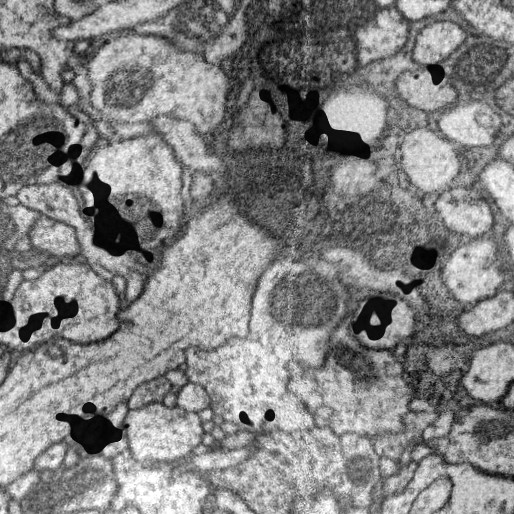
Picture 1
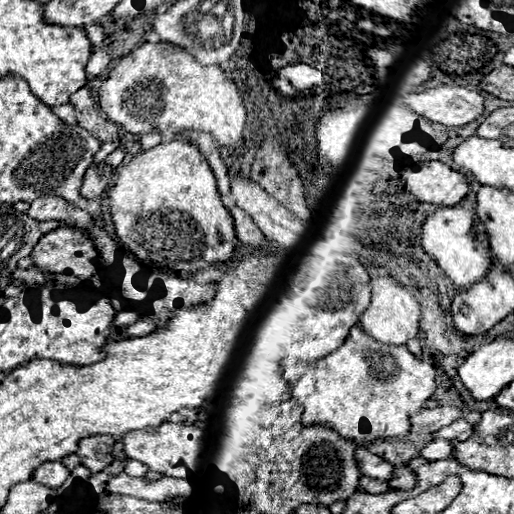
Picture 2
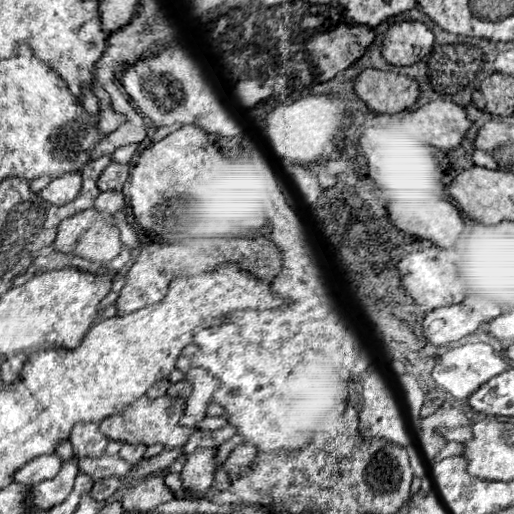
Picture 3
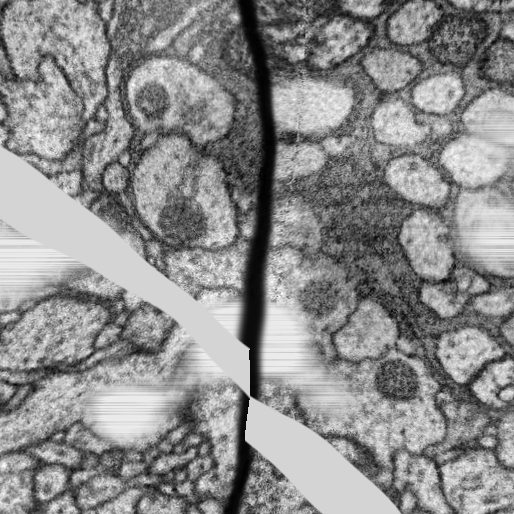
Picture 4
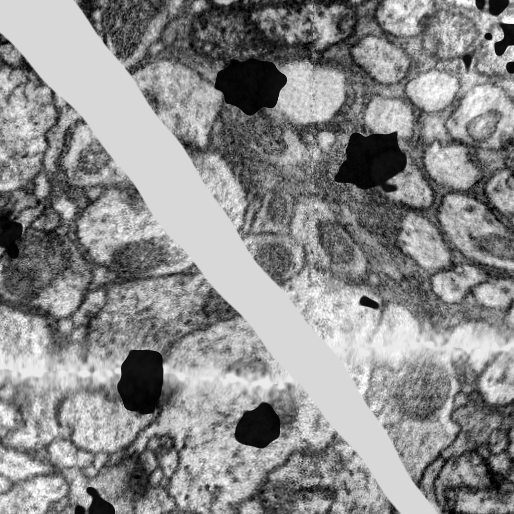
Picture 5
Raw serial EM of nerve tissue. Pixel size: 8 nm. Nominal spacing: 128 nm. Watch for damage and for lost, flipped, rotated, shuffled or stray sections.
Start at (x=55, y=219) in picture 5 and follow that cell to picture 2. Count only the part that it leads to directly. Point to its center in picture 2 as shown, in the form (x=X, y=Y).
(x=97, y=178)

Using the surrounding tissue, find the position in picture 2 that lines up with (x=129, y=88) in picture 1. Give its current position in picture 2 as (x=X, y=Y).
(x=145, y=89)

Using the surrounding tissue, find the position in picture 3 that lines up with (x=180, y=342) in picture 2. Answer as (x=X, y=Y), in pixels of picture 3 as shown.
(x=157, y=302)

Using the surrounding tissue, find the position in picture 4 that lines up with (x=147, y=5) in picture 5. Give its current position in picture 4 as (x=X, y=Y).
(x=158, y=8)

